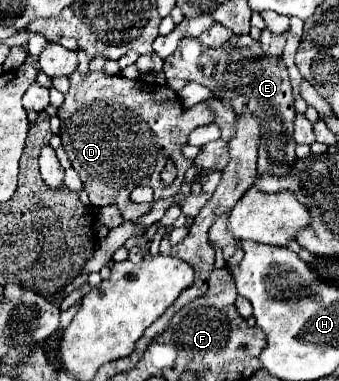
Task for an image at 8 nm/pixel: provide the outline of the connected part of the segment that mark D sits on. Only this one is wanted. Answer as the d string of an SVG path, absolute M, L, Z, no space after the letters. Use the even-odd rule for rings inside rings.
M103 70L99 72L87 72L79 74L73 72L69 76L71 88L65 94L65 102L59 108L61 118L61 140L63 148L69 154L71 166L77 170L79 178L83 180L83 188L89 194L89 200L93 206L117 206L121 210L123 220L137 220L141 214L147 214L151 204L135 204L131 202L129 194L137 186L151 186L155 192L153 200L171 198L179 192L183 176L187 168L193 164L193 160L187 160L179 146L187 144L187 136L191 130L211 124L213 112L207 108L205 102L195 104L193 108L183 108L179 102L177 92L173 92L169 86L159 86L155 82L143 82L141 78L129 80L125 76L109 76ZM173 160L177 168L177 178L173 184L165 184L161 180L161 172L165 170L165 162Z

